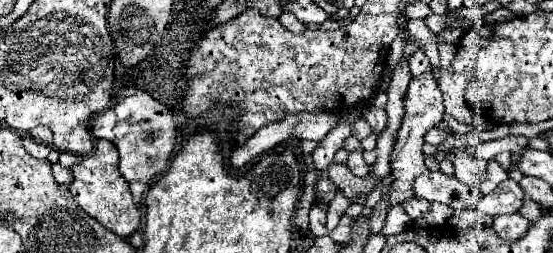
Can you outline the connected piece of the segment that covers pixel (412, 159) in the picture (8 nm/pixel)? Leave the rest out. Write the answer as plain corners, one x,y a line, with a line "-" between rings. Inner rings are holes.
421,49
415,51
409,57
409,67
411,67
411,75
415,79
411,79
409,89
407,89
405,117
403,117
403,123
401,123
401,129
399,129
399,137
397,137
393,153
391,153
391,167
393,167
393,183
391,183
391,191
389,191
391,205
403,203
405,199
413,197
413,180
427,169
423,154
423,135
433,125
441,123
441,117
445,113
443,97
441,97
437,79
435,79
435,75
431,71
431,63
429,63
427,55
-
425,71
429,71
429,73
425,73
-
421,73
425,73
425,75
421,75

